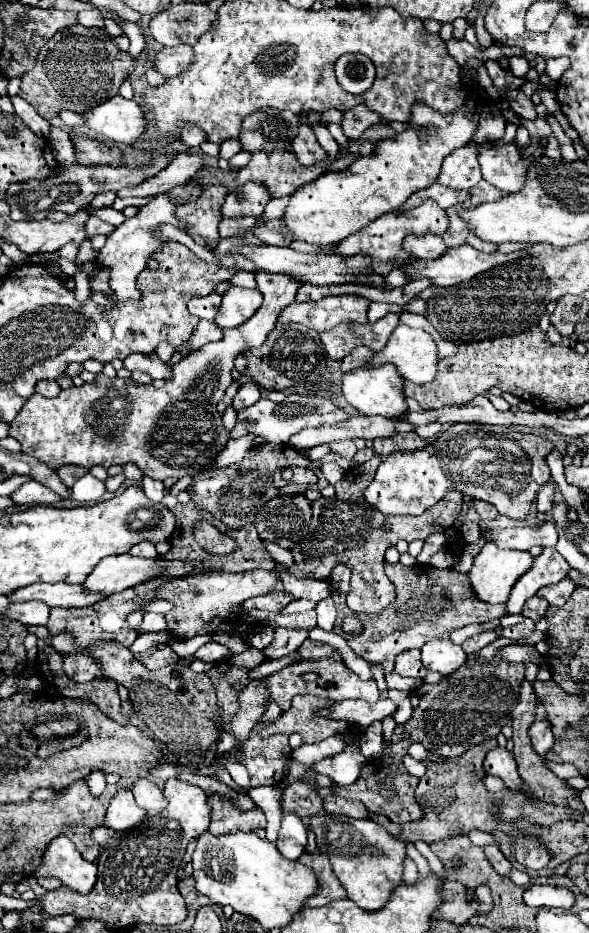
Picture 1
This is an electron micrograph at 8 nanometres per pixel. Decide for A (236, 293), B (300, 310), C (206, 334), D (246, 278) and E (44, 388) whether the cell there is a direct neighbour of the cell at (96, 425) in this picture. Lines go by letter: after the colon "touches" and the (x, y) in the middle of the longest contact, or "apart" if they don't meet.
A: touches (252, 315)
B: touches (281, 311)
C: touches (208, 343)
D: touches (255, 280)
E: touches (46, 396)

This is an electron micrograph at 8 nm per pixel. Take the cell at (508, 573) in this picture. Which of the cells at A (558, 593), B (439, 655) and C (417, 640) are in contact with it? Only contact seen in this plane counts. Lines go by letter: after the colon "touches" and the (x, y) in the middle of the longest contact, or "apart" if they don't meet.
A: apart
B: apart
C: touches (476, 597)

